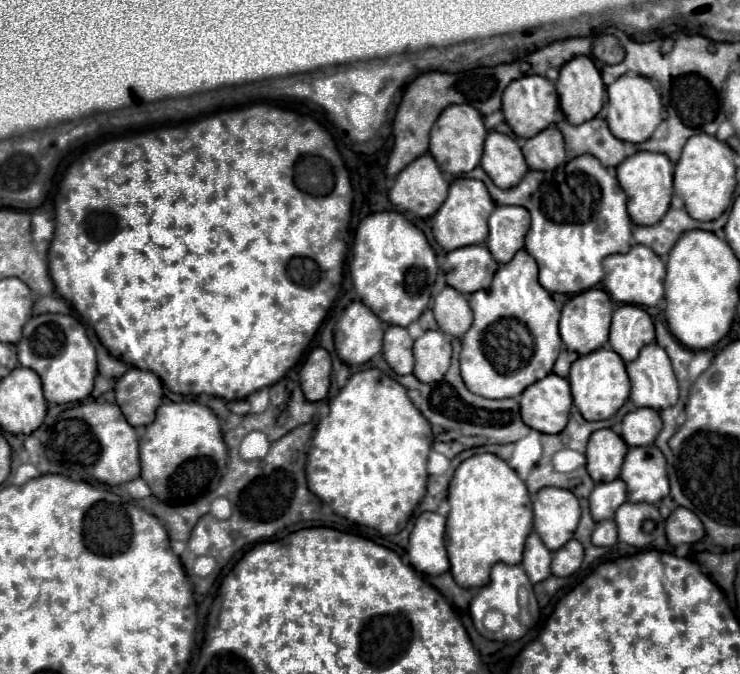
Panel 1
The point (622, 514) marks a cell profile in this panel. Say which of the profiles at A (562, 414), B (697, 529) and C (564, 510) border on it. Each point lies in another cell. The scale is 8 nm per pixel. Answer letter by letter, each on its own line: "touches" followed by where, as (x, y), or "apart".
A: apart
B: touches (664, 529)
C: apart

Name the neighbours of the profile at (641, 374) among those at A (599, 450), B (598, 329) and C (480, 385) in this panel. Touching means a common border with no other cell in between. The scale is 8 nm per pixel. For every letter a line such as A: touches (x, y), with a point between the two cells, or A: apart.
A: apart
B: apart
C: apart

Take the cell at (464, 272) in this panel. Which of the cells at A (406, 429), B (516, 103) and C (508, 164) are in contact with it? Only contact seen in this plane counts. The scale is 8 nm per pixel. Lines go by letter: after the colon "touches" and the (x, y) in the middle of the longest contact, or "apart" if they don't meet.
A: apart
B: apart
C: apart

